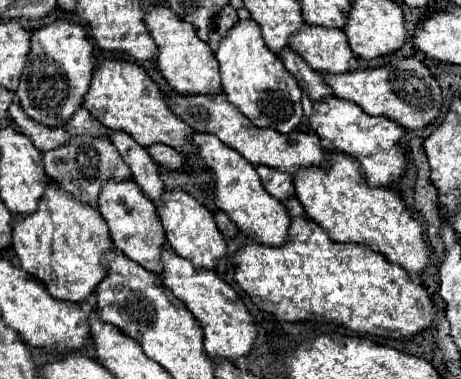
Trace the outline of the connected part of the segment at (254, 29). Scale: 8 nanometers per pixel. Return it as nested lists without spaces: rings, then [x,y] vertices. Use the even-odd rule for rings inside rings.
[[[238,20],[216,50],[220,62],[222,90],[228,100],[256,126],[274,128],[278,132],[292,132],[302,122],[302,90],[296,78],[284,68],[282,60],[266,48],[260,26],[254,20]]]

